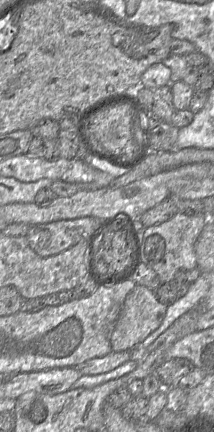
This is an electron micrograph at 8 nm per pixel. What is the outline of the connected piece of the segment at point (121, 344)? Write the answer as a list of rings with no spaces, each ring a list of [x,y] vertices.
[[[136,285],[125,298],[111,335],[113,352],[132,350],[162,323],[167,305],[159,302],[155,290]]]

